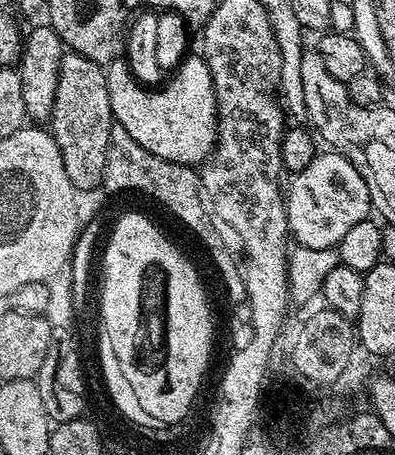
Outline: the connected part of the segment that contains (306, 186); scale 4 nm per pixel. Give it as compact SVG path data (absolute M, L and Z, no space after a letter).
M334 151L323 152L316 154L304 171L294 174L285 195L288 232L296 244L310 250L336 248L345 234L366 220L372 210L368 187L351 161Z

